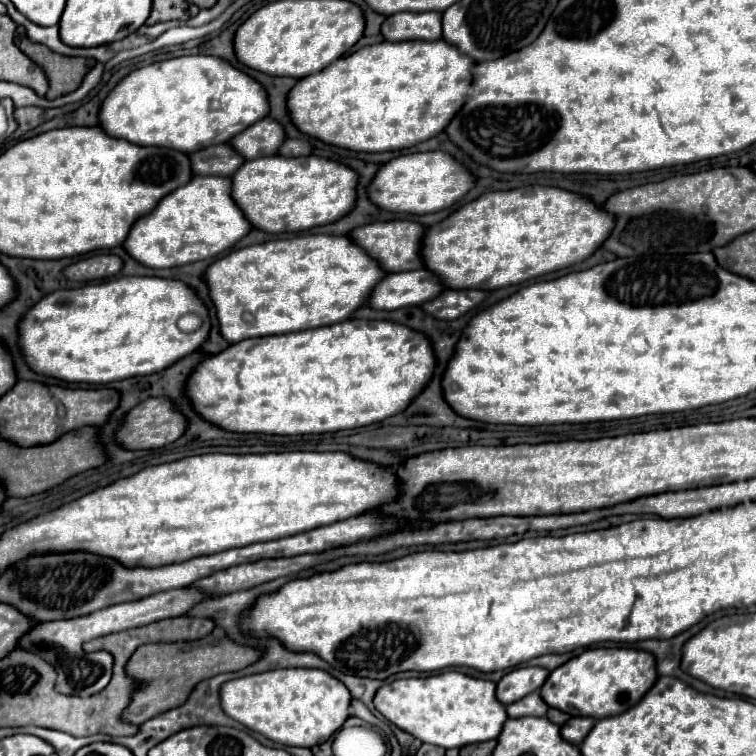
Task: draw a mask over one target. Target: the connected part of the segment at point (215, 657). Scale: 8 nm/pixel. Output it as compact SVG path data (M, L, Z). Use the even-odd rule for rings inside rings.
M213 629L213 633L209 633L199 641L141 645L125 665L125 673L137 685L127 709L123 711L123 721L131 725L141 725L149 717L155 717L159 713L165 713L167 709L183 705L183 701L189 697L189 693L199 681L211 679L219 673L239 671L245 665L255 663L257 659L259 659L257 649L231 643L221 629Z

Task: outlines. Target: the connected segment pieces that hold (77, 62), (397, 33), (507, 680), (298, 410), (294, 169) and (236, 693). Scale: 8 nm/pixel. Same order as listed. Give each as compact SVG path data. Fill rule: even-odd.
M23 29L17 31L15 43L27 57L31 57L45 71L45 75L49 79L49 91L45 95L47 99L57 99L61 95L75 91L83 83L83 77L87 75L87 71L93 65L89 59L65 57L65 55L59 55L59 53L47 49L45 45L29 41L27 35L23 33Z
M395 13L385 19L381 33L387 41L441 39L441 13Z
M521 667L515 669L511 673L507 673L499 683L497 683L497 699L503 705L515 703L521 697L537 691L545 679L547 679L549 671L543 667Z
M349 319L287 335L245 339L205 359L189 377L187 395L191 397L197 413L227 431L305 435L357 429L405 411L429 385L437 365L431 343L433 341L425 333L407 325L369 319Z
M259 157L233 175L233 199L253 227L267 233L307 231L333 223L355 209L359 173L325 157Z
M275 669L247 675L221 685L223 711L233 721L265 735L281 745L313 747L325 743L349 715L351 695L347 687L319 669Z

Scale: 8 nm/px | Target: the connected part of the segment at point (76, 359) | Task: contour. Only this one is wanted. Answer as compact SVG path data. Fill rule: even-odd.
M119 277L103 283L91 283L79 289L61 289L45 295L33 305L19 325L19 345L33 371L63 379L69 383L105 385L137 375L151 375L171 367L175 361L197 351L209 339L209 309L199 299L197 291L177 279L161 277ZM185 313L197 313L203 325L193 333L183 333L177 321Z

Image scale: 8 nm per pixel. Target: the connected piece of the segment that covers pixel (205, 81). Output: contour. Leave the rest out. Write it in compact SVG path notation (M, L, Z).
M189 55L153 63L129 73L103 101L99 119L107 135L127 139L135 145L171 147L183 153L195 153L209 145L229 143L243 129L251 127L255 121L261 121L267 115L269 115L269 97L261 83L257 83L247 73L235 69L221 57Z

